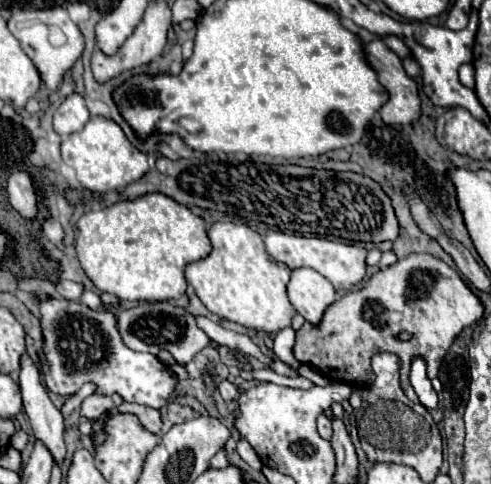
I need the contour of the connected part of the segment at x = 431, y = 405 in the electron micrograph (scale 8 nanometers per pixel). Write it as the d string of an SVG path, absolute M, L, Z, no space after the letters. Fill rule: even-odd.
M421 358L413 360L411 366L411 384L419 396L419 402L427 408L427 410L435 410L437 408L437 394L425 374L425 362Z

